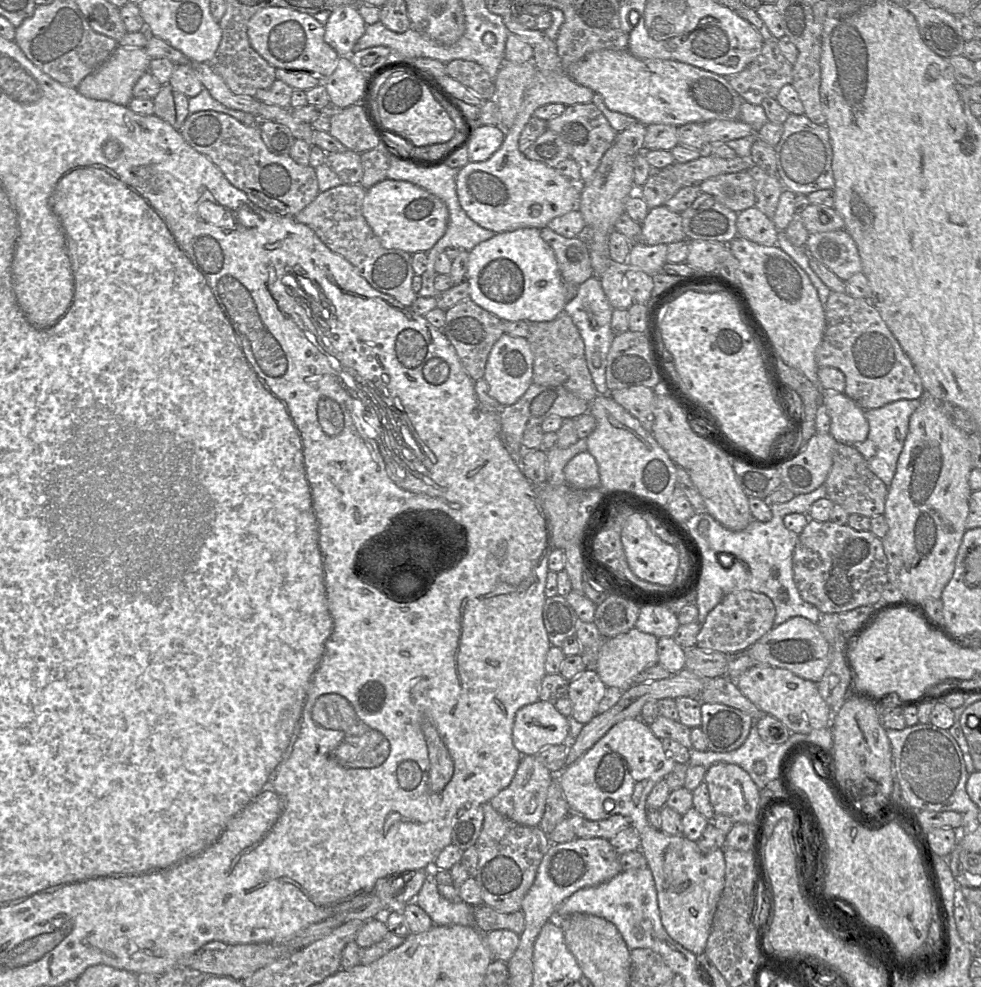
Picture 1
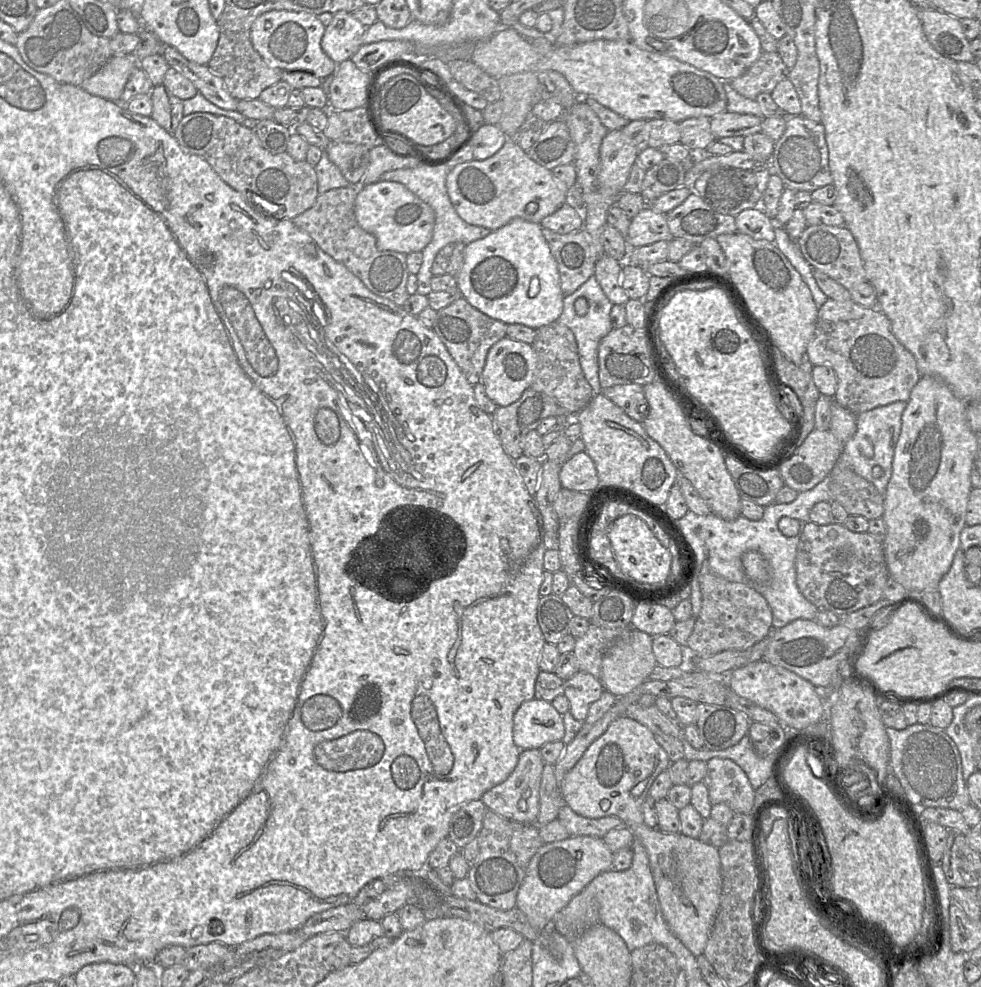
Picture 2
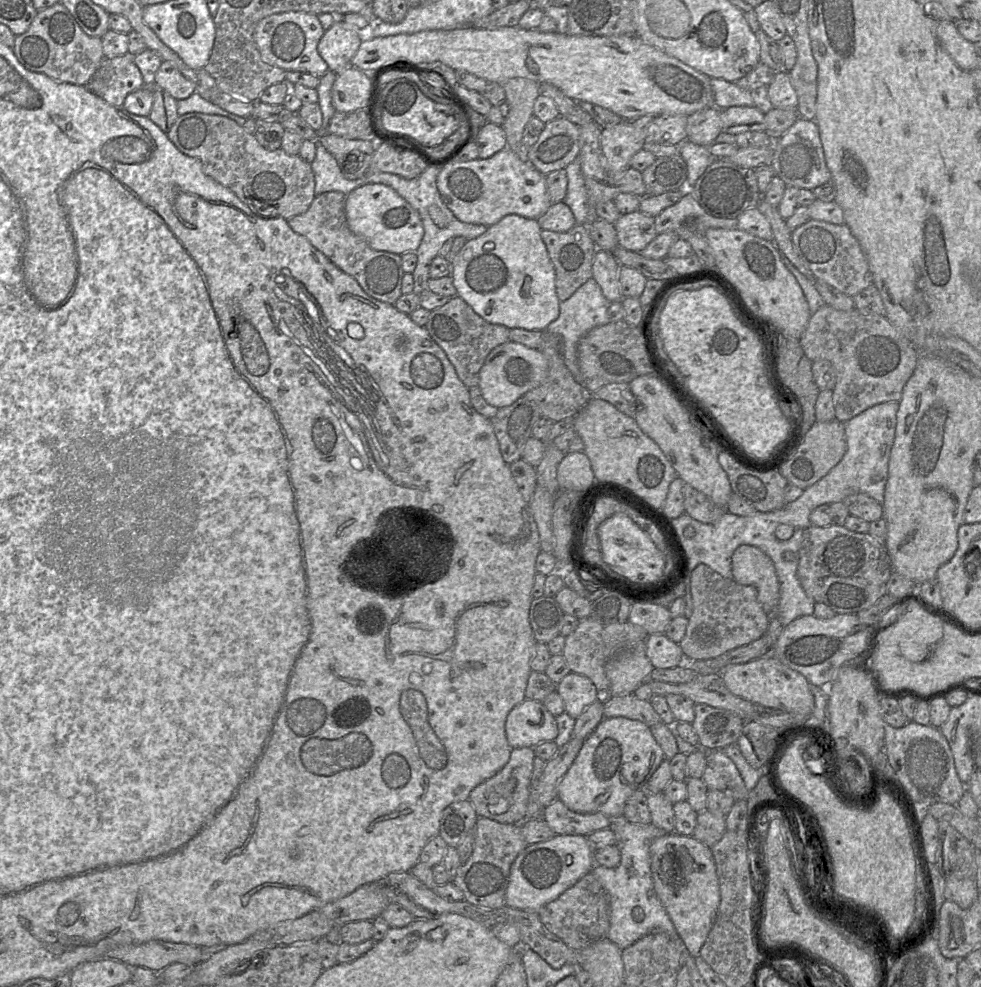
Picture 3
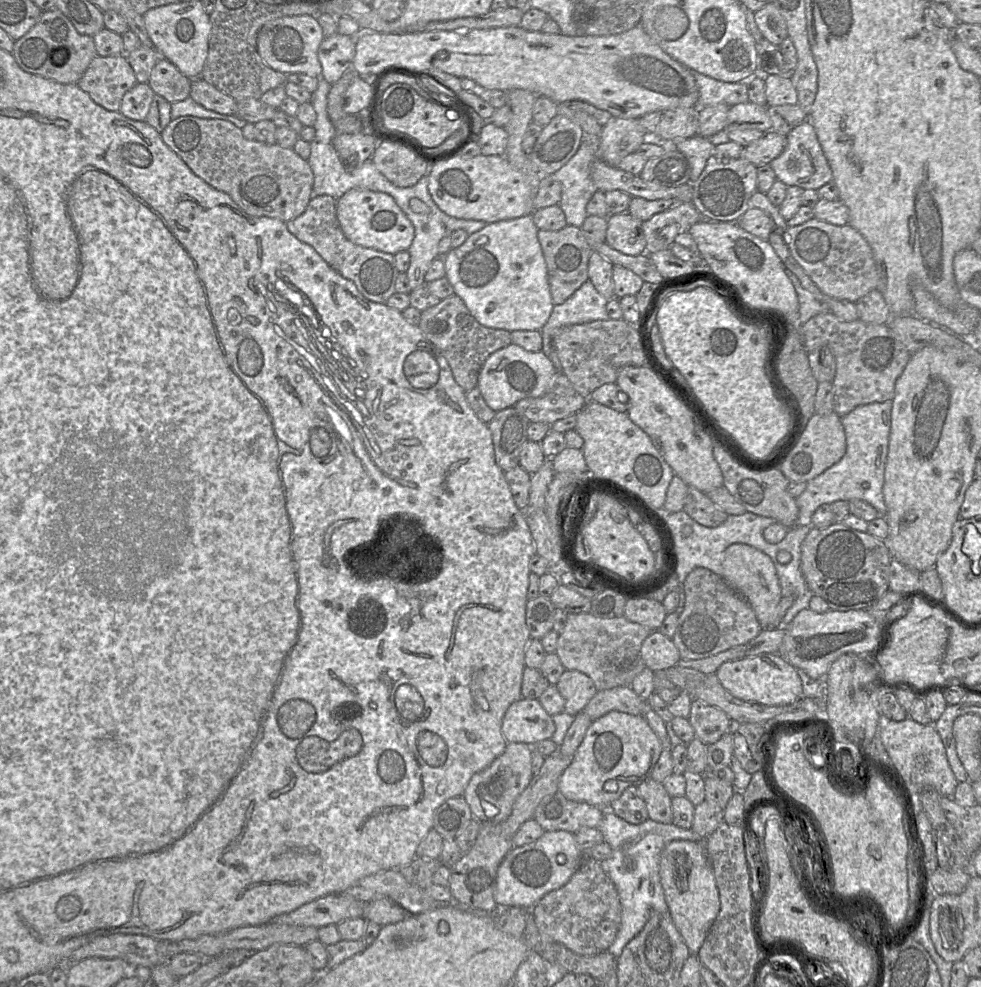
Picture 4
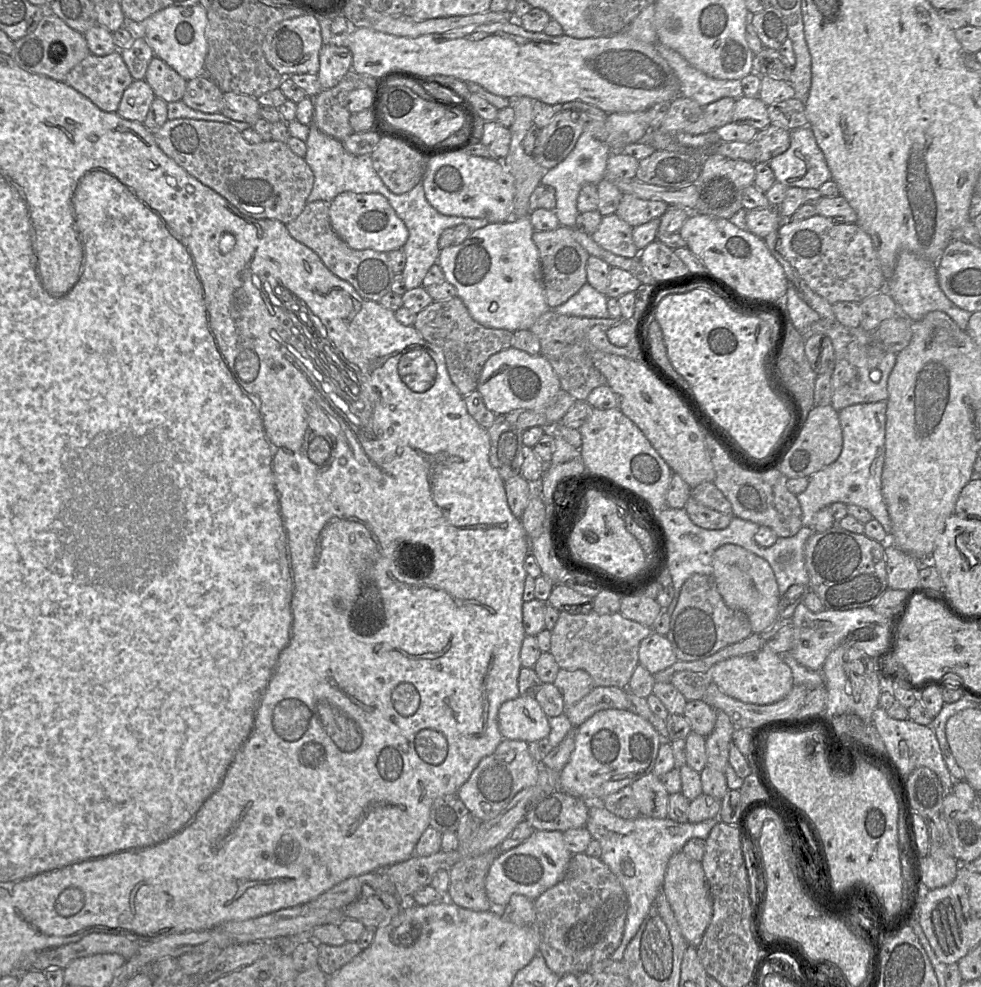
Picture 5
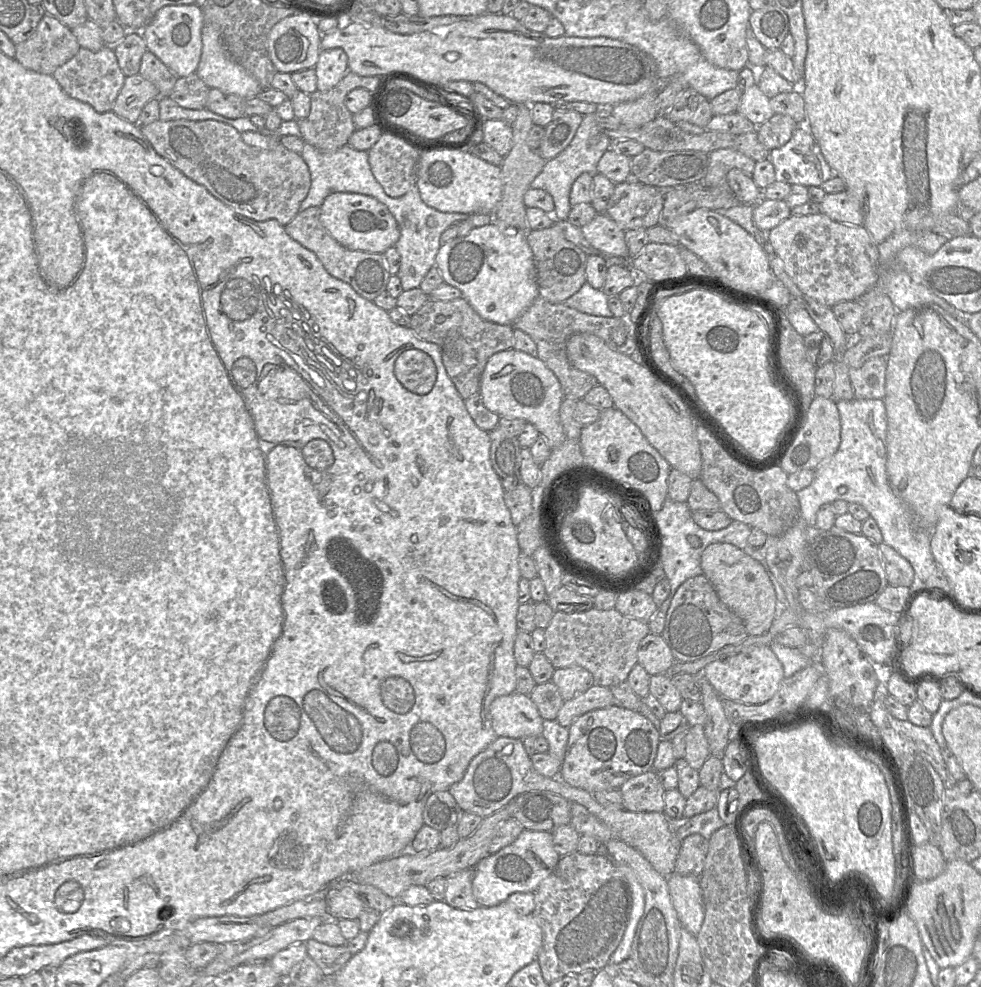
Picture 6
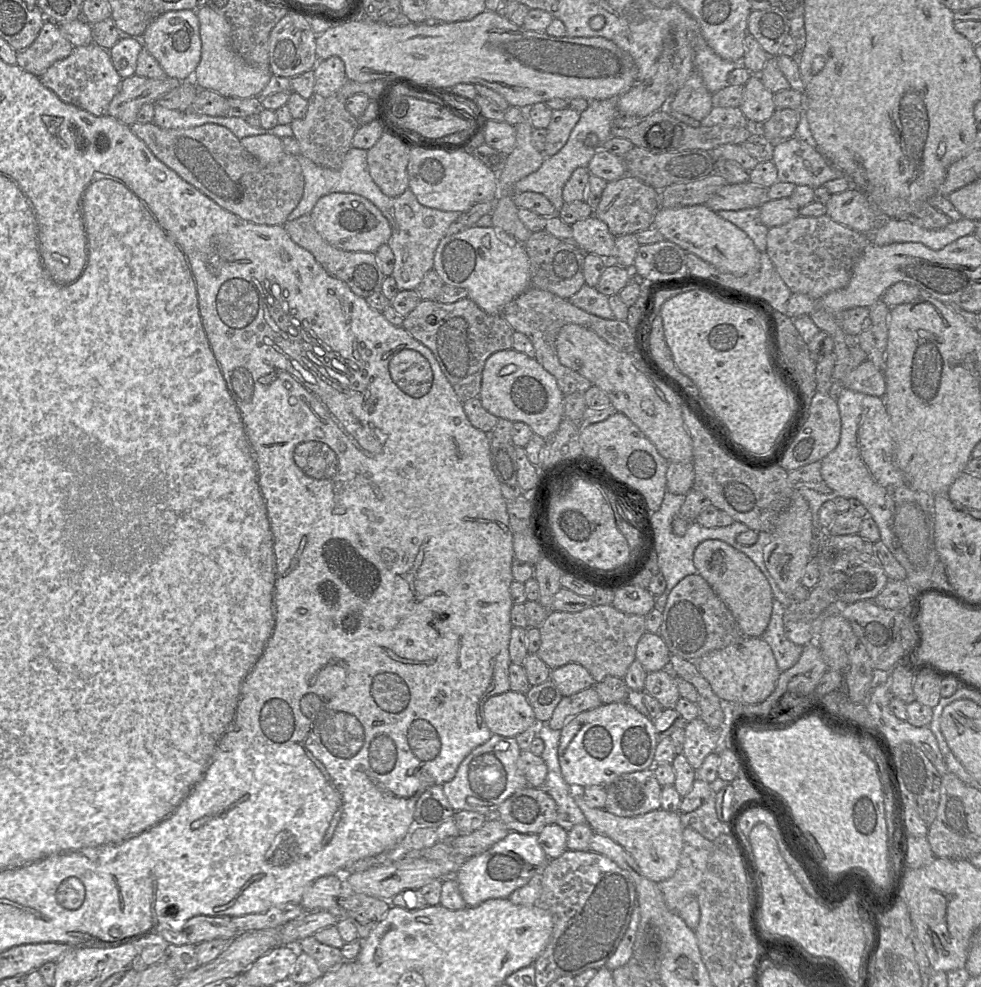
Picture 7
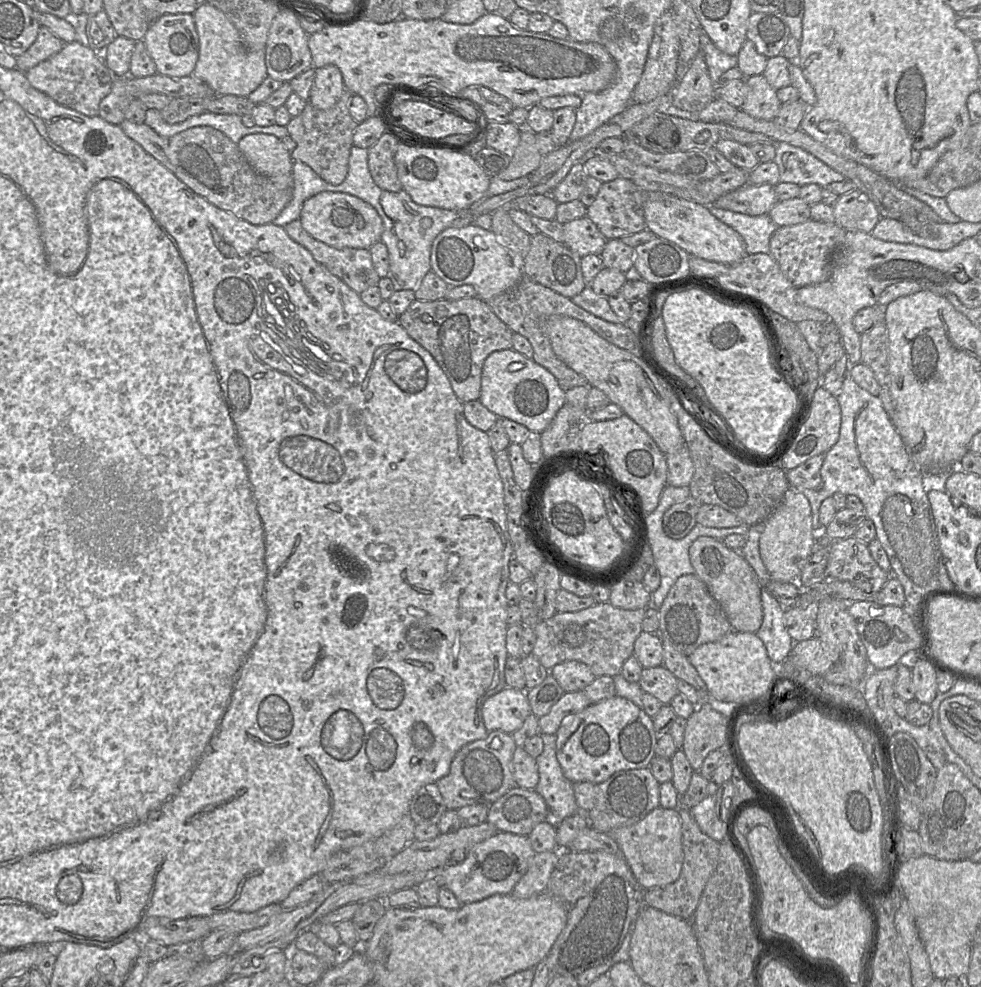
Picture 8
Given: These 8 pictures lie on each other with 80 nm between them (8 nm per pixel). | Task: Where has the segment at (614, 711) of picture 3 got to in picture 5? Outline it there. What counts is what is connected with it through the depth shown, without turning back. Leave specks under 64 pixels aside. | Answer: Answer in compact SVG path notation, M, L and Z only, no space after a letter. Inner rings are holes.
M596 686L574 706L565 710L565 715L574 728L584 723L596 712L607 709L626 710L629 699L626 689L614 686Z

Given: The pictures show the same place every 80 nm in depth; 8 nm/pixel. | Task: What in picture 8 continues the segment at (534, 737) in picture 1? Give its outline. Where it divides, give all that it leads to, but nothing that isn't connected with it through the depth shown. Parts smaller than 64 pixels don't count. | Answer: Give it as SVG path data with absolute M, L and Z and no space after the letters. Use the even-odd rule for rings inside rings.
M511 687L488 697L482 705L482 718L488 732L497 730L512 734L532 713L526 691Z

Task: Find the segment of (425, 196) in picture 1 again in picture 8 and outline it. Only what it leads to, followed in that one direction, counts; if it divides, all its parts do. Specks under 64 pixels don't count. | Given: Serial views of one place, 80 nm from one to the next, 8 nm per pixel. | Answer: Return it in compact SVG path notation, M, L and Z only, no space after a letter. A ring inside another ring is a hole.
M320 192L304 201L299 220L314 239L334 248L369 249L381 241L383 221L376 209L362 199L342 192Z

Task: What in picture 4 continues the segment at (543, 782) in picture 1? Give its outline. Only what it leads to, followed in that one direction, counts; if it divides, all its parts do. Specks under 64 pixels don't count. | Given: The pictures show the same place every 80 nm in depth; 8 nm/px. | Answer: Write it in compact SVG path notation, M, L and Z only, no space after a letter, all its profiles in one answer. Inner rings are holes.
M507 743L505 751L486 769L474 774L463 794L473 817L480 822L500 823L512 812L518 796L525 790L534 774L531 762L532 746L526 743Z

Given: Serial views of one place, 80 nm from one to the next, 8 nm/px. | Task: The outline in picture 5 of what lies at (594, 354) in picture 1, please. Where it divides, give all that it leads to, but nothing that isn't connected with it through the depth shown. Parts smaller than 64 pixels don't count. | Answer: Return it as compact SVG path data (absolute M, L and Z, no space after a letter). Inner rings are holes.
M585 283L580 290L566 302L552 309L557 314L589 317L610 318L607 310L608 297L595 290L590 284Z

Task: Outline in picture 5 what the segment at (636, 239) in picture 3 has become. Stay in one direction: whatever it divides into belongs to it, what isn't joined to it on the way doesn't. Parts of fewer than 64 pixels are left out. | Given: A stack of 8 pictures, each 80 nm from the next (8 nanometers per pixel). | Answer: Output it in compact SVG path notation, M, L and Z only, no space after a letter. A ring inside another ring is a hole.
M616 214L607 215L602 217L599 227L591 238L600 247L615 255L636 258L641 251L633 242L633 229Z

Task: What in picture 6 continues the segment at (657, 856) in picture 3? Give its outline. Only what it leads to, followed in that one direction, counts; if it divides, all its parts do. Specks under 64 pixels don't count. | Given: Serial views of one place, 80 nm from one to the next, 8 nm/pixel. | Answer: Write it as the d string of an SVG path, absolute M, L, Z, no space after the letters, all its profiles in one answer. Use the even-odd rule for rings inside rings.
M674 872L667 877L667 885L682 927L697 936L705 915L699 876L680 875Z

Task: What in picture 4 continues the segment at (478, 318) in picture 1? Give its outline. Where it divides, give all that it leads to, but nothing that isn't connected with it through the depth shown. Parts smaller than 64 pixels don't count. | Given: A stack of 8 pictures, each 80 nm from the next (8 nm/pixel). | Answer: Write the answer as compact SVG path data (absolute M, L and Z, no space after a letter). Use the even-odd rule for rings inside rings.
M456 294L421 311L418 327L426 339L445 357L455 381L465 393L477 386L479 372L485 360L493 352L512 343L511 332L481 325Z

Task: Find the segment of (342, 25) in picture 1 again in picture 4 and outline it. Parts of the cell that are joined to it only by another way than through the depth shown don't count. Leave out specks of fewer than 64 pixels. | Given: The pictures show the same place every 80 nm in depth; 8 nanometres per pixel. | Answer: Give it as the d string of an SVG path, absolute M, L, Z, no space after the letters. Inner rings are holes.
M361 29L350 36L337 32L321 42L317 52L322 66L321 77L329 84L337 82L347 70L351 69L356 41L361 35Z

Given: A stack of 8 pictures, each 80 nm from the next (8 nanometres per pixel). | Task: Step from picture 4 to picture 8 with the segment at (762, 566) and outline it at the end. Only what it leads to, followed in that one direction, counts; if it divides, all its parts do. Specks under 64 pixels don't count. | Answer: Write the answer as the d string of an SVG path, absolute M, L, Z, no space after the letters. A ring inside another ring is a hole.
M709 536L698 537L689 548L689 557L697 577L719 603L732 629L756 633L763 621L761 588L758 577L743 556Z

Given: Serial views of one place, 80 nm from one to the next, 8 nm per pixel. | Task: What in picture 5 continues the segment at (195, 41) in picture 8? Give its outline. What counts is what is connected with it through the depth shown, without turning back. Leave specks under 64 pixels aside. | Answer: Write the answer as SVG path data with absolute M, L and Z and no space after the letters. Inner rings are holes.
M199 3L191 6L168 6L136 26L154 53L186 81L205 73L208 52L206 39L207 10Z

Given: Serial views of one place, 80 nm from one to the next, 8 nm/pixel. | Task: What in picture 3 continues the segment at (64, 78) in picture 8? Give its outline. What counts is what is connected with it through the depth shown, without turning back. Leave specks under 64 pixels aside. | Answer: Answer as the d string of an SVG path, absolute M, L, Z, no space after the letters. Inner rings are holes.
M129 53L105 58L86 85L88 89L114 107L123 106L126 96L144 85L143 77Z

